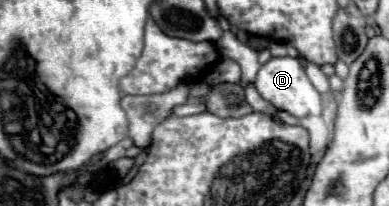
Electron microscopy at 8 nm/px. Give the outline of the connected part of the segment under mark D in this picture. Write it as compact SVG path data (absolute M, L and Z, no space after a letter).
M289 56L271 58L267 64L261 66L261 70L257 74L257 80L255 80L255 88L275 108L287 110L289 114L293 114L297 118L311 116L311 114L321 114L321 110L323 110L323 96L315 90L315 86L307 78L305 68L301 66L299 58L289 58Z

